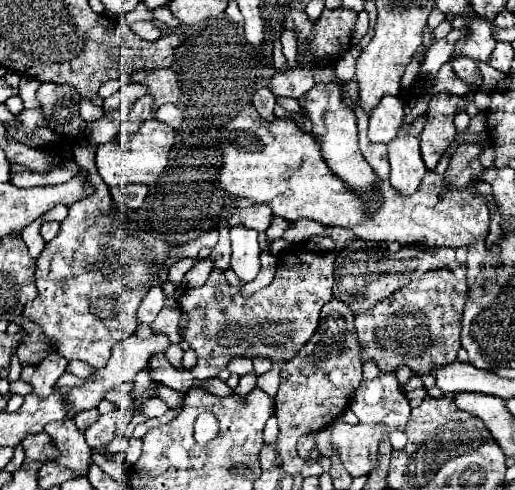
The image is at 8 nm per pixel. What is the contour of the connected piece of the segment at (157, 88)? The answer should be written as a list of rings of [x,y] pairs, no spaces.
[[[134,70],[128,76],[130,84],[144,84],[148,88],[148,94],[154,98],[154,108],[152,108],[152,118],[156,118],[156,110],[162,104],[178,104],[180,98],[180,88],[178,88],[178,78],[174,70]]]

